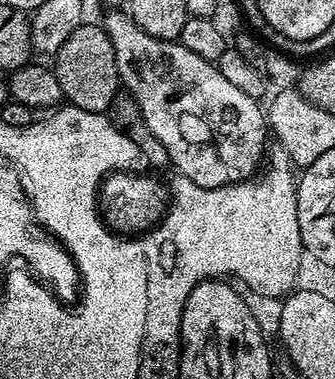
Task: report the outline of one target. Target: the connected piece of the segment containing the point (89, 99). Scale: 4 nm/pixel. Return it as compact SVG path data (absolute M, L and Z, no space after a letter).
M84 23L61 43L61 47L53 54L53 68L61 83L64 98L76 105L81 111L93 111L106 114L110 110L113 99L120 96L121 82L117 71L117 59L113 51L113 43L103 30L102 24Z

